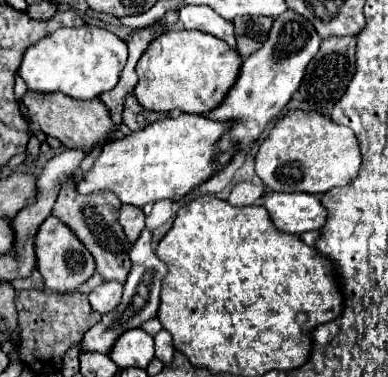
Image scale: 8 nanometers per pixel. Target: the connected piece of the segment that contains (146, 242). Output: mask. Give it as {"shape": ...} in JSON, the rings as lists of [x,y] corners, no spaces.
{"shape":[[[148,228],[142,230],[140,238],[136,240],[136,244],[130,250],[130,260],[132,260],[132,268],[128,274],[128,280],[124,284],[124,296],[122,302],[118,304],[118,308],[114,312],[108,312],[102,316],[102,320],[98,324],[94,324],[80,340],[80,354],[84,352],[102,352],[102,354],[110,354],[112,346],[116,344],[116,340],[132,330],[132,328],[140,328],[144,322],[156,318],[158,312],[158,304],[160,304],[160,284],[162,278],[166,276],[166,266],[164,262],[160,262],[154,254],[152,248],[152,234]]]}

